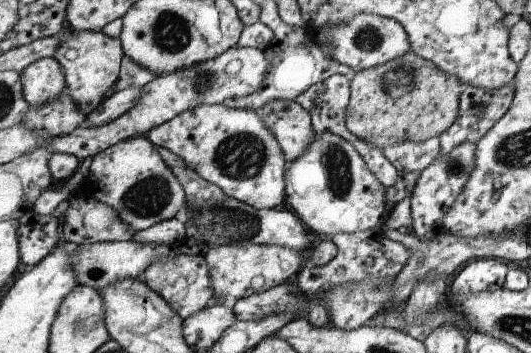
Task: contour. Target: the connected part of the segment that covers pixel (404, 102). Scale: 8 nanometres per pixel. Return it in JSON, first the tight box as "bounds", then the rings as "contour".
{"bounds":[348,50,465,149],"contour":[[[414,50],[408,55],[400,57],[372,69],[359,71],[351,81],[351,100],[348,106],[348,129],[362,141],[376,145],[378,149],[386,149],[388,145],[398,145],[405,141],[423,142],[440,137],[448,131],[460,113],[461,95],[465,85],[456,75],[445,72],[432,61],[420,57]]]}

